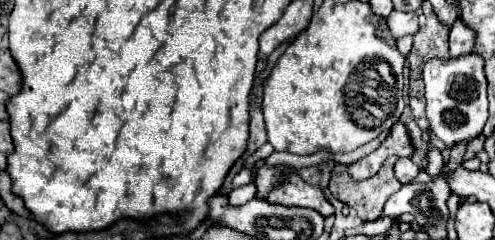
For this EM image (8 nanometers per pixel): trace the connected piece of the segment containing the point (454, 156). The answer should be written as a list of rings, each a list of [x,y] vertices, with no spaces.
[[[463,140],[463,142],[459,142],[459,144],[455,144],[455,146],[451,148],[451,158],[449,158],[449,162],[445,164],[449,170],[461,166],[463,154],[465,154],[465,150],[467,150],[467,144],[469,144],[469,140]]]

